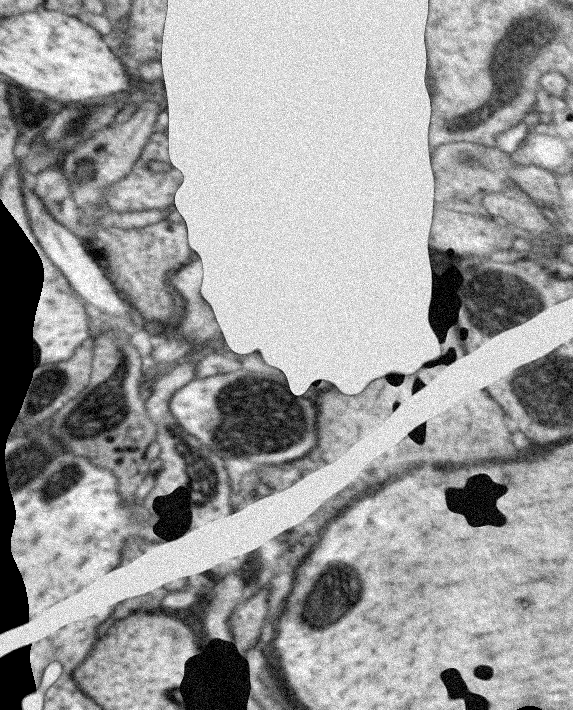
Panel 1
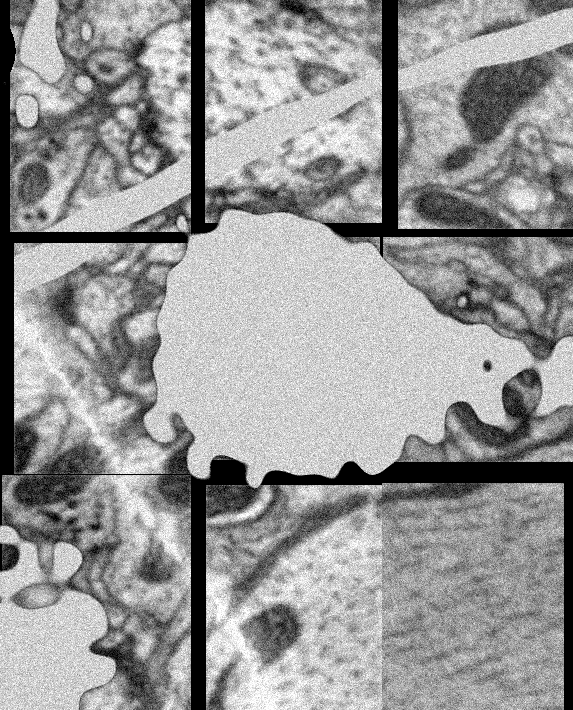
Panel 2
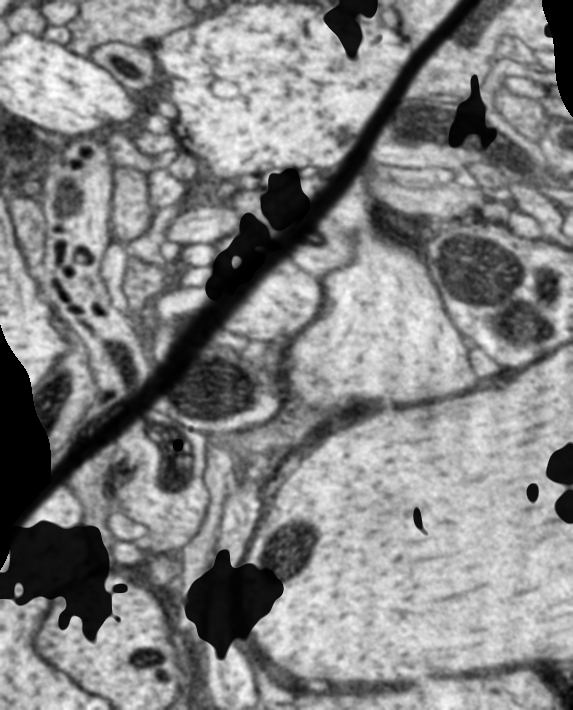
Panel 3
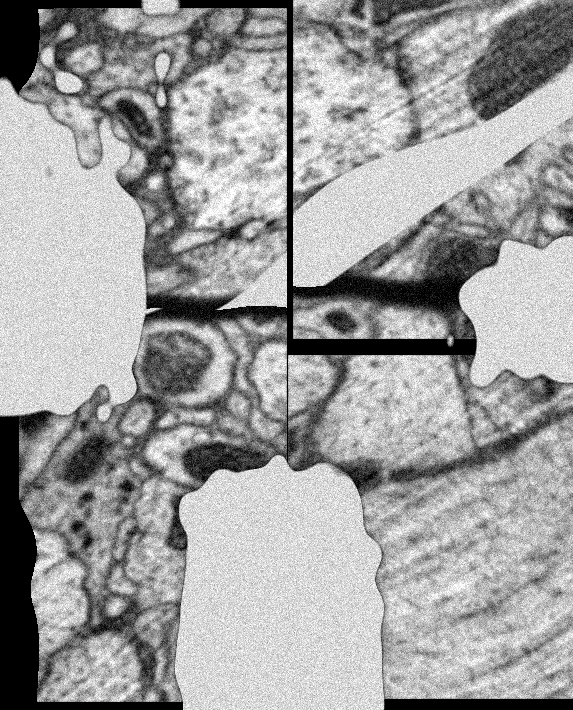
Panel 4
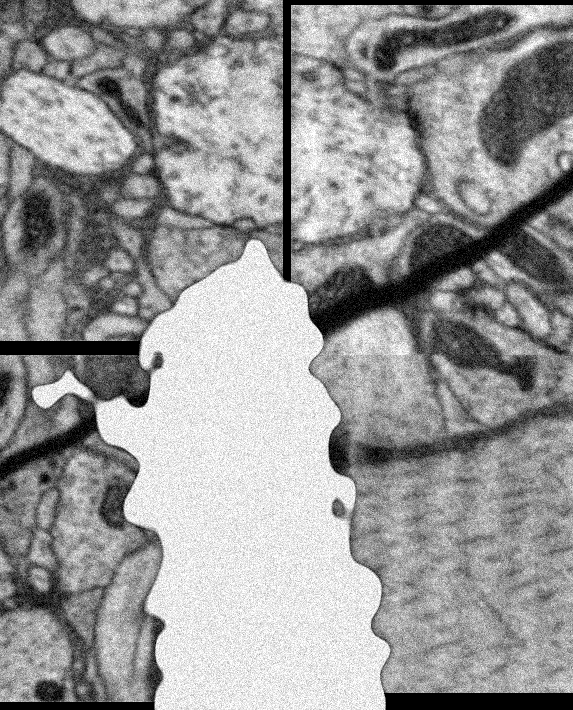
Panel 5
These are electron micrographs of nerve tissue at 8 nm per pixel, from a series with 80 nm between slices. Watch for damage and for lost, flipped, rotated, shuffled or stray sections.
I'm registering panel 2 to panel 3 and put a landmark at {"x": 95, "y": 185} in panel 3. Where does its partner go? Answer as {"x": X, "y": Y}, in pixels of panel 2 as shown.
{"x": 61, "y": 177}

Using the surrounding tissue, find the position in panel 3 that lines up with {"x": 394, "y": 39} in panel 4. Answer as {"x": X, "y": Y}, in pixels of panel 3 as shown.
{"x": 396, "y": 2}

